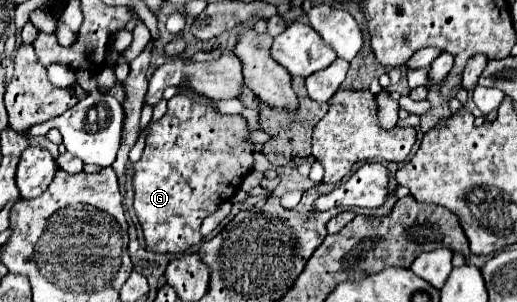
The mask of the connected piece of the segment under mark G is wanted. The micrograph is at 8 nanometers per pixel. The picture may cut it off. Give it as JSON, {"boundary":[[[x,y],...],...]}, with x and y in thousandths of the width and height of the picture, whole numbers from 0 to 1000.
{"boundary":[[[350,285],[350,311],[327,331],[319,384],[288,411],[280,497],[265,543],[257,543],[257,689],[277,755],[284,828],[300,841],[350,841],[389,801],[385,748],[412,709],[424,675],[443,662],[466,616],[470,589],[489,563],[489,477],[478,470],[474,397],[455,384],[435,384],[416,371],[400,338],[381,338],[377,305]]]}

